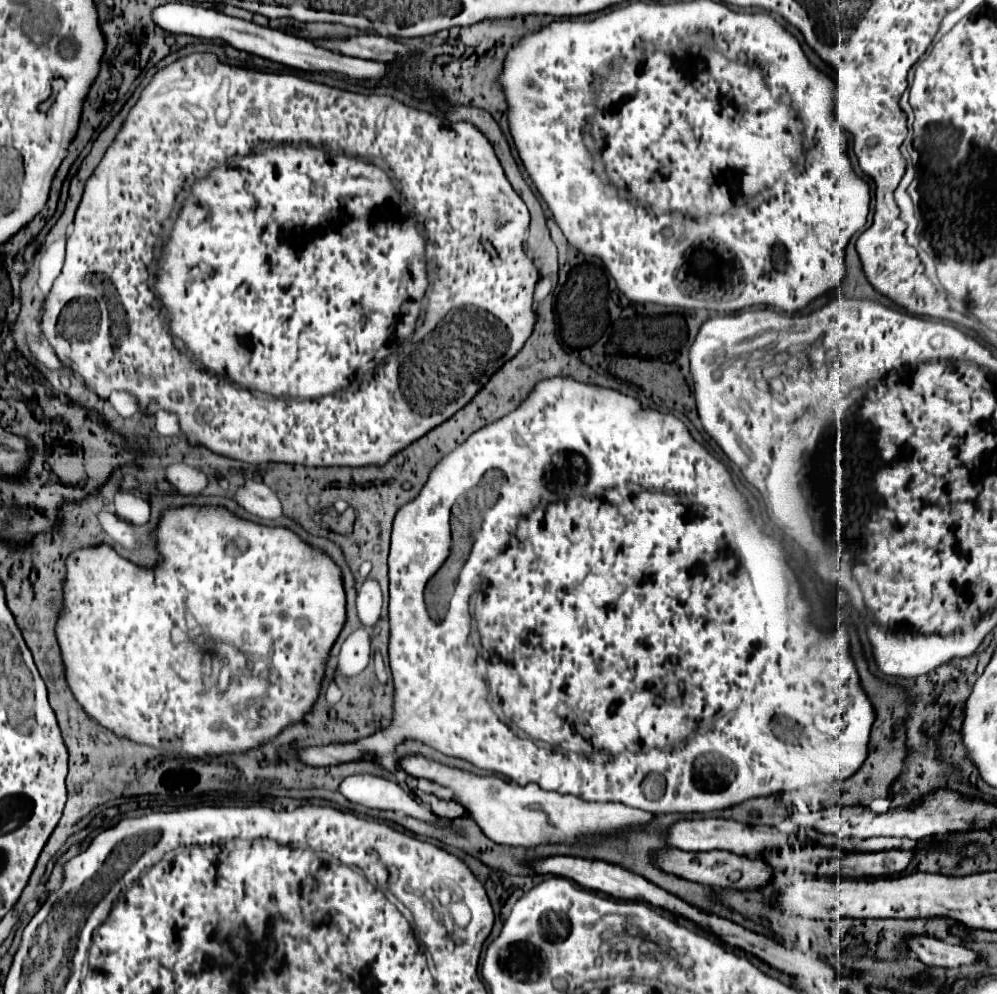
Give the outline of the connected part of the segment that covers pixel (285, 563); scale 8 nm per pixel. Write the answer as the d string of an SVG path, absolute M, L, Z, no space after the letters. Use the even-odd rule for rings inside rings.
M181 506L181 508L167 508L163 510L159 524L153 532L155 538L155 552L159 554L159 560L153 568L143 568L139 564L133 564L131 560L119 556L109 544L97 544L97 546L85 546L79 550L73 550L67 560L67 576L63 580L63 608L59 612L57 624L55 624L55 636L59 640L61 656L63 656L63 668L65 668L65 680L77 700L77 704L83 708L83 712L95 720L99 726L111 730L119 738L127 738L137 744L147 744L153 748L169 750L175 754L185 754L191 758L201 756L223 756L223 754L239 754L257 748L259 744L267 744L267 740L273 740L281 730L285 730L291 724L297 724L309 714L315 706L315 700L319 696L319 686L325 674L325 664L329 658L329 650L335 644L347 616L345 616L345 590L343 590L343 576L341 568L319 548L303 542L293 530L285 526L263 526L251 520L245 520L237 514L233 514L227 508L221 506ZM173 628L181 628L187 632L193 640L197 638L195 628L199 630L199 638L195 642L181 642L175 644L171 640ZM219 640L217 654L213 656L213 662L209 666L219 668L219 674L223 674L217 682L205 674L201 666L201 644L203 642L215 642ZM259 650L267 650L267 663L257 662Z

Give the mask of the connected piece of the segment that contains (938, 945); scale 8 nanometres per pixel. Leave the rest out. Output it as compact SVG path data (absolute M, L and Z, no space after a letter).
M909 936L907 948L927 966L959 968L965 964L979 964L979 956L959 944L947 944L931 936Z

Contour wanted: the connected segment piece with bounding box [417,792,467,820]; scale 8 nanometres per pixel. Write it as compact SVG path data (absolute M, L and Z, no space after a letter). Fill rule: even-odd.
M417 792L417 796L423 800L423 802L427 802L429 806L431 806L431 810L437 814L437 816L441 816L441 818L449 818L449 820L453 820L453 818L461 818L461 816L467 816L467 810L459 804L459 802L453 802L453 800L439 800L437 796L429 796L429 794L423 794L423 792Z

